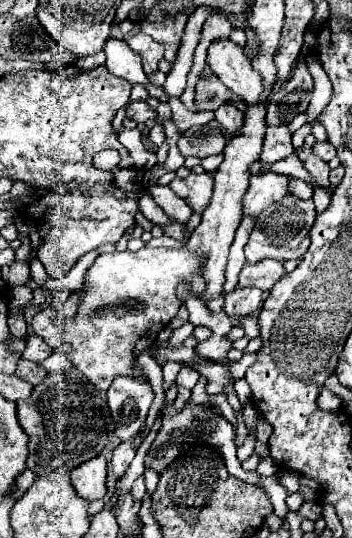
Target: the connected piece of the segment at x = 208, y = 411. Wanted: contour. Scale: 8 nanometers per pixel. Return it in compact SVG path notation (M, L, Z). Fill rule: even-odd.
M186 400L184 408L182 408L182 410L176 410L176 408L174 408L174 402L166 402L166 408L164 408L164 412L162 412L162 426L160 426L160 430L158 430L158 434L156 434L156 438L154 438L154 442L152 442L150 450L148 450L148 454L146 454L144 468L154 470L156 474L162 474L176 458L184 456L186 452L190 452L190 450L194 450L194 448L200 448L202 444L210 446L214 452L218 452L218 454L222 456L224 466L226 466L226 470L228 470L232 476L236 476L236 478L240 478L240 480L244 480L244 482L248 482L248 484L264 486L264 492L270 496L276 516L286 518L286 516L290 514L290 508L286 506L286 496L288 496L288 492L286 492L286 488L284 488L282 484L276 482L274 476L268 476L268 478L262 480L256 472L244 472L244 470L242 470L242 466L240 466L238 458L236 458L234 426L232 426L232 424L224 418L224 414L222 414L218 408L214 408L214 406L194 404L194 402Z

